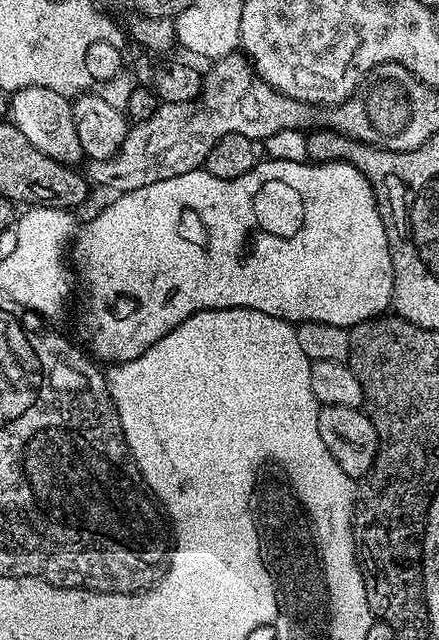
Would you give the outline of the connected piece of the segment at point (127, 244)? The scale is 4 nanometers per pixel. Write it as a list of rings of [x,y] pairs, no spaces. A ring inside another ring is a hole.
[[[267,158],[266,160],[256,161],[255,166],[249,172],[245,172],[245,176],[237,176],[236,178],[218,178],[213,176],[206,168],[190,170],[181,176],[169,176],[169,180],[157,180],[157,184],[149,184],[143,188],[130,190],[124,194],[119,194],[96,218],[91,218],[87,223],[80,225],[77,230],[77,237],[73,242],[73,250],[79,253],[79,266],[83,269],[83,290],[87,295],[83,298],[83,315],[79,318],[79,330],[83,333],[83,338],[87,341],[86,349],[90,351],[100,363],[118,364],[120,362],[128,362],[137,356],[141,356],[148,348],[156,342],[161,336],[165,336],[173,328],[177,328],[185,321],[189,315],[196,314],[202,310],[224,310],[225,308],[249,308],[257,312],[265,312],[269,316],[277,316],[281,320],[298,324],[300,322],[320,322],[321,324],[333,324],[350,328],[361,324],[370,318],[378,318],[388,313],[391,306],[391,296],[393,290],[393,262],[389,256],[389,240],[385,236],[385,224],[379,215],[379,209],[375,203],[375,193],[369,184],[369,180],[360,170],[353,168],[353,164],[342,160],[308,160],[305,162],[290,162],[289,160],[277,160],[276,158]]]

